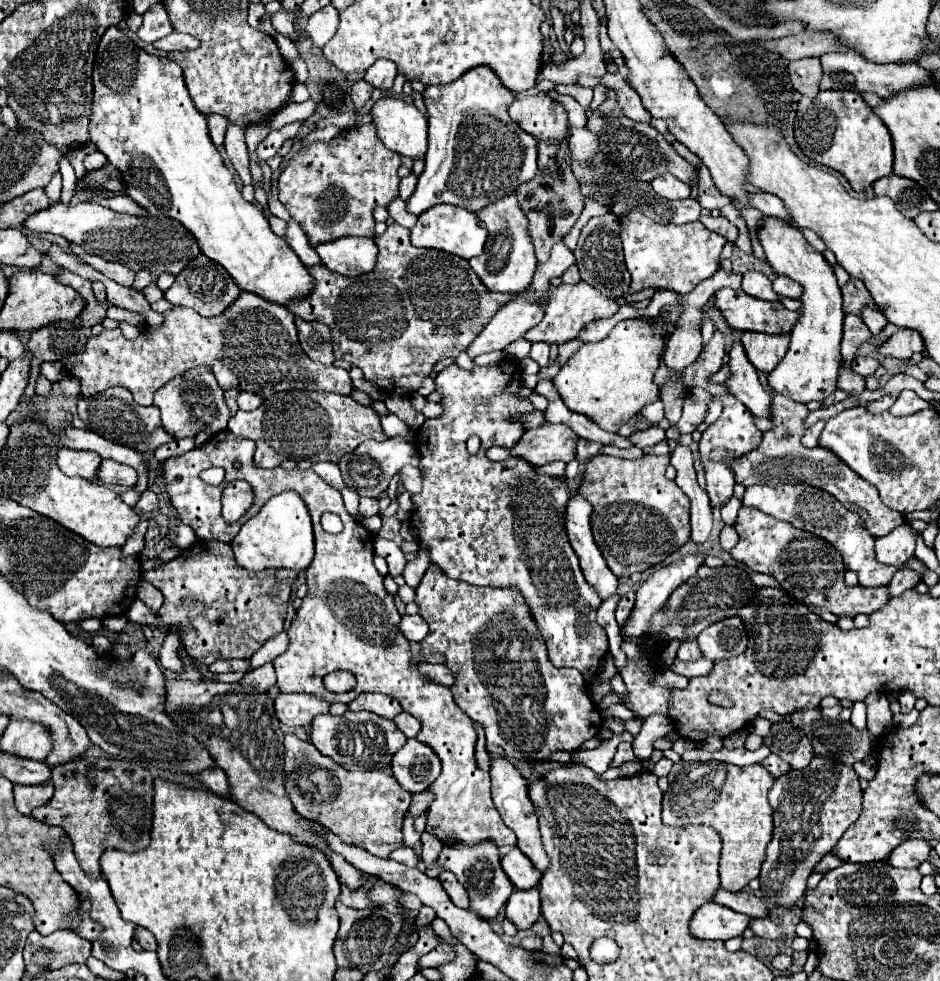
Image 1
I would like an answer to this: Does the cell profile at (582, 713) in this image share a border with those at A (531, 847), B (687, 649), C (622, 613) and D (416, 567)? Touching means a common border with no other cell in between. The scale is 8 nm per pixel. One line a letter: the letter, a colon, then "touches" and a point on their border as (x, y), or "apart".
A: touches (502, 758)
B: apart
C: apart
D: touches (423, 575)

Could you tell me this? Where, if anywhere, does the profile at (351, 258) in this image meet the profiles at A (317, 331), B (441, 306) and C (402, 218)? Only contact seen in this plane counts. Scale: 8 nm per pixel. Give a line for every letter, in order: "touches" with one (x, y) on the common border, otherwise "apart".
A: apart
B: touches (359, 274)
C: apart

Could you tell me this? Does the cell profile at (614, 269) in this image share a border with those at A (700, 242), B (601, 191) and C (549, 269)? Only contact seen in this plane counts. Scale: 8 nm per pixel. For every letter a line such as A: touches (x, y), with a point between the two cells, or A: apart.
A: touches (623, 255)
B: touches (614, 214)
C: touches (574, 257)

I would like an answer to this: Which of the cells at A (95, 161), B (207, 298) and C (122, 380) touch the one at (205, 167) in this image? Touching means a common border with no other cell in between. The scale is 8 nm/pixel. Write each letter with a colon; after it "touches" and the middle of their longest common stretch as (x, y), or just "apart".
A: touches (104, 155)
B: touches (224, 268)
C: touches (263, 298)

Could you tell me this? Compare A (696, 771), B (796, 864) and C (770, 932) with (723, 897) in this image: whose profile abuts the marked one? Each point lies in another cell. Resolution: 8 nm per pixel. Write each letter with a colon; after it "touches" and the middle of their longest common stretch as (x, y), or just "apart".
A: touches (733, 891)
B: touches (761, 898)
C: touches (760, 917)

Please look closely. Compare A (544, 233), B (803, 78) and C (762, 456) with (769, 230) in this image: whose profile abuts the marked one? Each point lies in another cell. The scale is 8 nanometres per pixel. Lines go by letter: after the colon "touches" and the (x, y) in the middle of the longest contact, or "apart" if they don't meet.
A: apart
B: apart
C: touches (789, 398)

